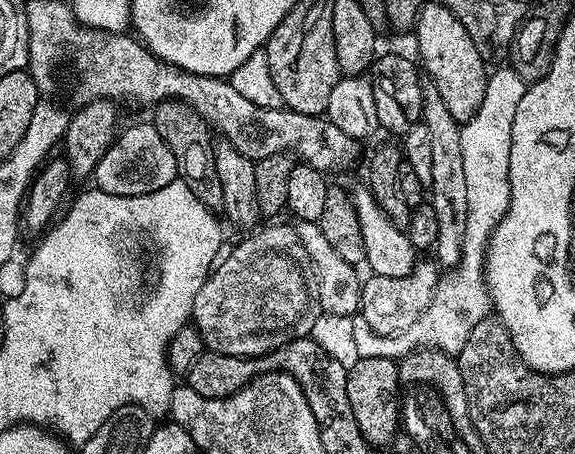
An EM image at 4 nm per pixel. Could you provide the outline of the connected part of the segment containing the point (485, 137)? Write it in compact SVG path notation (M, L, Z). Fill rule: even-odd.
M492 69L488 73L481 108L477 108L475 115L459 127L461 160L465 162L465 189L469 199L465 238L461 240L461 260L440 277L435 285L433 300L429 300L429 308L425 308L425 312L409 324L407 331L394 340L378 343L378 353L382 357L398 359L420 348L458 356L461 348L465 348L465 340L469 340L469 332L473 332L473 328L477 328L477 324L492 313L491 293L487 291L487 279L483 276L483 260L487 257L487 242L491 239L491 233L497 224L501 224L511 203L511 129L513 116L517 116L517 104L521 104L521 96L525 96L527 88L528 83L523 82L513 69Z

